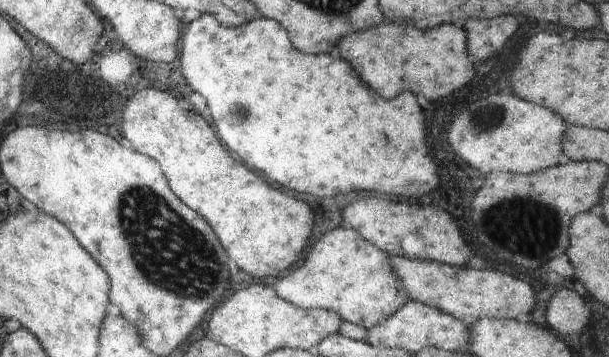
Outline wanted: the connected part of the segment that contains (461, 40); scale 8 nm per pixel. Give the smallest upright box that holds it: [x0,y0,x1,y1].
[337,23,475,101]

